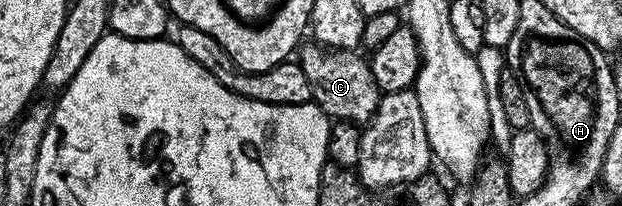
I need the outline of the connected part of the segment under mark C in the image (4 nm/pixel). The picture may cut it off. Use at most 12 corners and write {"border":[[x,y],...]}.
{"border":[[301,47],[314,105],[331,120],[369,122],[380,97],[353,50]]}

